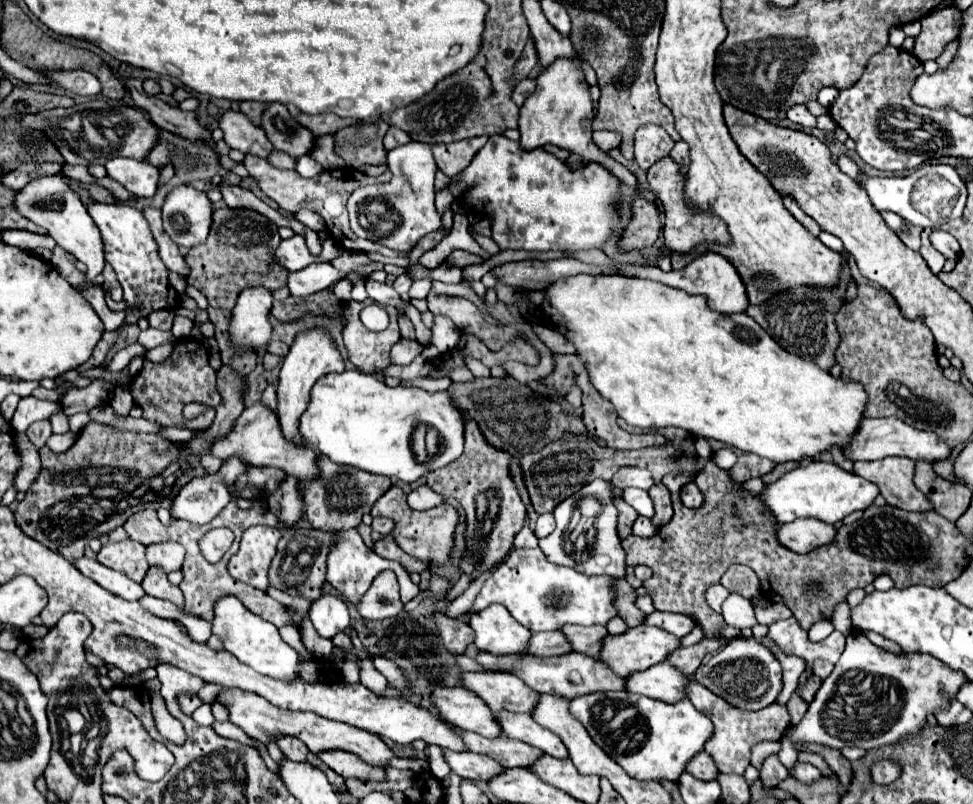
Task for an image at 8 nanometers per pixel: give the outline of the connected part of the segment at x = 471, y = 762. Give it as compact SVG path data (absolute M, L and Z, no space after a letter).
M445 752L445 760L449 762L455 774L477 782L487 782L505 770L499 762L491 760L489 756L475 752Z

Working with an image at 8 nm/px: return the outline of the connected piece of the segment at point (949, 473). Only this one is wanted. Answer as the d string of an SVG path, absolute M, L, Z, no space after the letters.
M953 458L943 460L943 462L935 462L933 468L935 468L935 472L937 472L941 478L947 478L949 482L955 482L955 480L957 480L955 470L953 470Z

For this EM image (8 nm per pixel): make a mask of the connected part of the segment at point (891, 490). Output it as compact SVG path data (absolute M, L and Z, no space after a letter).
M883 458L875 462L855 462L855 472L869 482L879 486L879 492L887 504L909 510L909 512L929 512L933 504L915 486L915 462L907 458Z

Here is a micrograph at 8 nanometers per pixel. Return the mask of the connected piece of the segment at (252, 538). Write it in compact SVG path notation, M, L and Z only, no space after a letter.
M251 526L243 532L239 552L229 560L229 572L235 580L251 584L259 590L269 586L267 570L281 538L279 528Z

